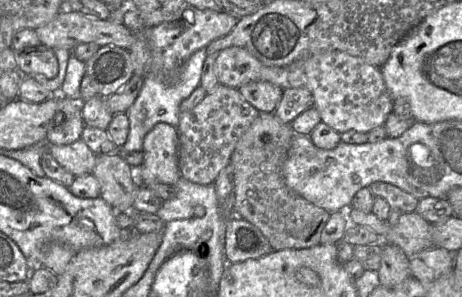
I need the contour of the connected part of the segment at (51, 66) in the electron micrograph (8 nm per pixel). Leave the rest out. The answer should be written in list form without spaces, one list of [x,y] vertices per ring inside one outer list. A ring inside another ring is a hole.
[[[38,45],[16,51],[17,70],[22,75],[43,74],[49,79],[57,76],[59,64],[52,48]]]

